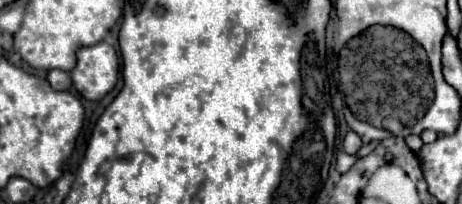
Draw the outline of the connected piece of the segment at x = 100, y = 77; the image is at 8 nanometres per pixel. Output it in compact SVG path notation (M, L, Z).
M96 43L78 51L78 65L70 71L74 89L90 99L98 101L114 89L118 81L118 55L112 45Z

